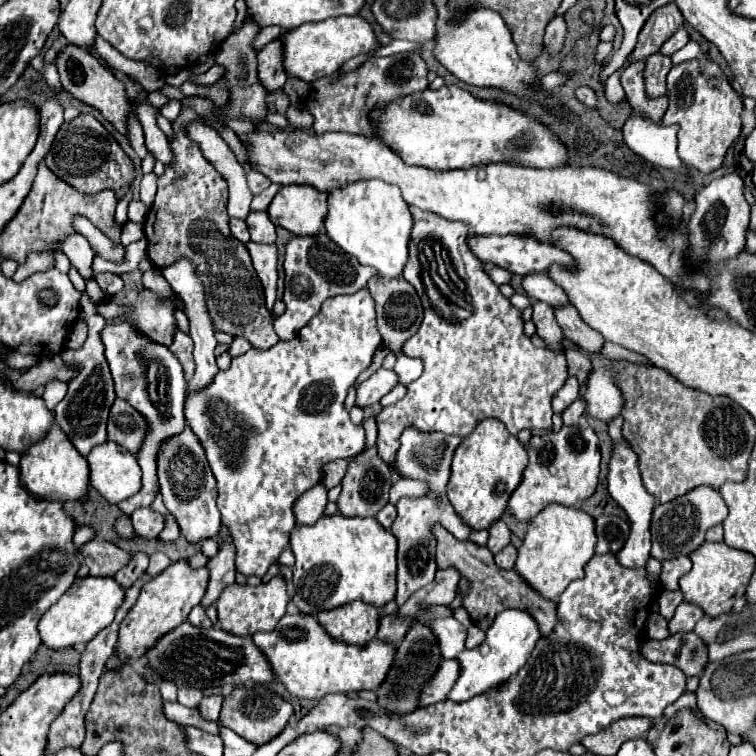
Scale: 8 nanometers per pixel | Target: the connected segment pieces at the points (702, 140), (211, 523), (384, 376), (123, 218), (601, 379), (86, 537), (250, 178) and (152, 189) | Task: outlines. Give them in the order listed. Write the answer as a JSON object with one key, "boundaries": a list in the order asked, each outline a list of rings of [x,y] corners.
{"boundaries":[[[[695,58],[673,66],[667,74],[667,96],[669,108],[661,118],[663,126],[677,124],[679,140],[679,158],[691,170],[709,174],[721,168],[727,150],[739,138],[741,132],[741,110],[743,98],[733,90],[723,70],[707,58]]],[[[189,426],[179,436],[173,436],[161,444],[159,450],[159,486],[165,508],[175,516],[181,534],[191,542],[199,544],[207,538],[215,538],[221,528],[221,516],[217,510],[217,486],[213,472],[205,460],[205,452],[191,432]]],[[[379,368],[369,380],[361,382],[357,386],[357,400],[355,400],[355,406],[371,406],[371,404],[377,404],[379,398],[383,394],[387,394],[393,386],[397,384],[397,376],[395,372],[391,370],[385,370],[385,368]]],[[[127,192],[117,204],[117,212],[115,212],[117,224],[125,224],[127,222],[127,206],[129,206],[129,202],[131,202],[131,192]]],[[[597,368],[591,372],[581,396],[587,402],[589,414],[603,422],[615,418],[623,408],[623,396],[607,368]]],[[[81,526],[79,530],[77,530],[77,534],[75,534],[75,546],[83,546],[83,544],[87,544],[89,540],[93,540],[95,538],[95,528],[91,528],[91,526]]],[[[255,170],[247,174],[247,184],[249,184],[249,190],[253,194],[257,194],[257,190],[261,192],[261,188],[269,188],[271,186],[271,182],[267,182],[267,178],[263,178],[263,174],[255,172]]],[[[143,178],[141,180],[141,200],[145,206],[153,204],[155,192],[157,192],[157,178]]]]}

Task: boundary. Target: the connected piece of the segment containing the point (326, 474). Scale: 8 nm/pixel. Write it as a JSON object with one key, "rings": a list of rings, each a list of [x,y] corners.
{"rings":[[[353,458],[339,459],[331,462],[331,464],[327,464],[325,470],[323,470],[323,480],[321,480],[321,484],[323,484],[327,490],[333,488],[333,486],[337,486],[337,484],[343,480],[343,476],[345,476],[351,460],[353,460]]]}

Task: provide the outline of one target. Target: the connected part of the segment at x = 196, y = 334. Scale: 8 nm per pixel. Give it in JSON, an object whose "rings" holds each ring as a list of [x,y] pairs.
{"rings":[[[179,258],[175,264],[167,266],[167,268],[159,268],[159,272],[163,274],[163,278],[169,282],[169,286],[173,288],[173,292],[183,300],[183,312],[189,320],[189,326],[191,326],[191,338],[195,342],[195,348],[193,348],[193,356],[195,356],[195,364],[197,364],[197,370],[195,370],[195,376],[193,380],[187,384],[187,390],[201,390],[205,388],[213,376],[217,374],[217,364],[215,364],[215,346],[217,346],[217,340],[215,340],[215,330],[213,330],[213,320],[207,312],[207,302],[205,302],[205,288],[201,284],[201,280],[195,276],[195,266],[191,264],[191,260],[187,258]]]}

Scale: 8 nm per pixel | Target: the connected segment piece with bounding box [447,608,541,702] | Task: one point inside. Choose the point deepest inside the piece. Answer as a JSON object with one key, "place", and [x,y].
{"place":[507,645]}

